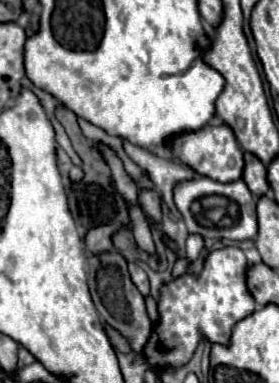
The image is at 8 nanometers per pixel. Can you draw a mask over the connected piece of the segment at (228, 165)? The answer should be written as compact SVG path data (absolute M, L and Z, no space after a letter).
M206 126L200 132L188 132L184 136L178 136L170 142L170 148L198 174L208 176L216 182L236 182L242 178L244 172L244 152L232 132L230 126Z

